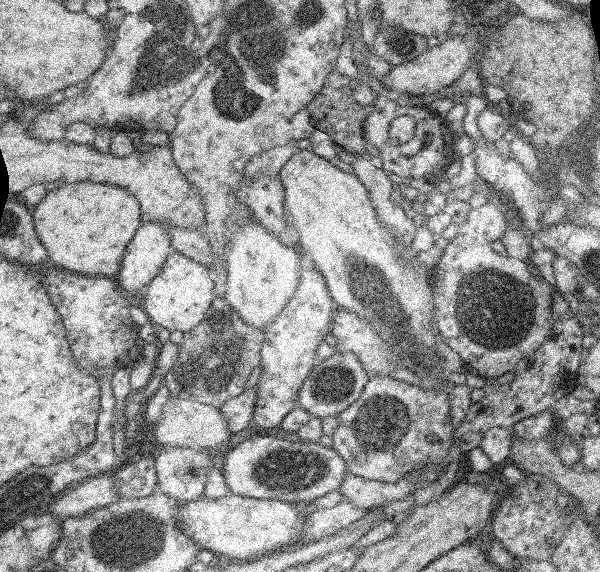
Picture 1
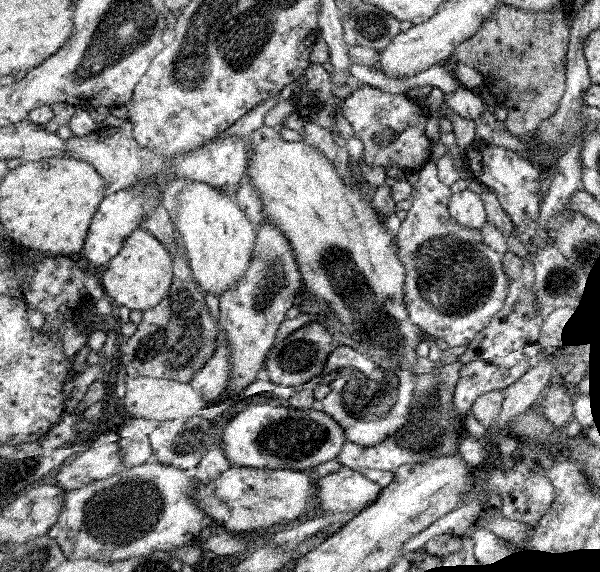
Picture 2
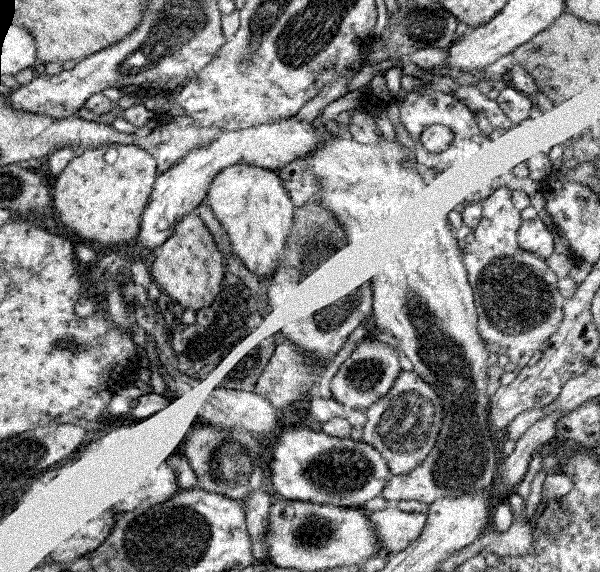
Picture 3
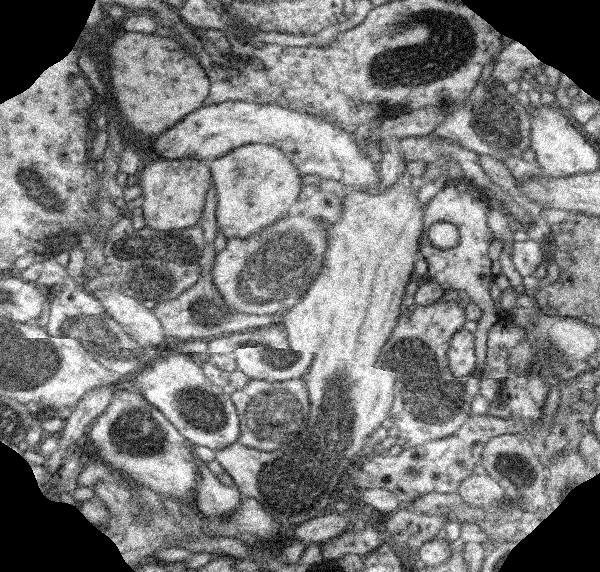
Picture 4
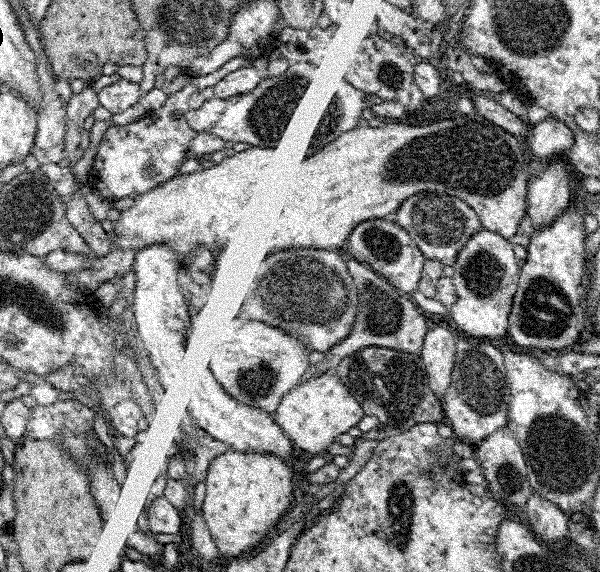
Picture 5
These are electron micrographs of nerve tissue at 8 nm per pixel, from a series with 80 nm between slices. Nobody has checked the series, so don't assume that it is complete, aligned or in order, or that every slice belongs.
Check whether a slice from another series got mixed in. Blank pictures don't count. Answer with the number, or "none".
none

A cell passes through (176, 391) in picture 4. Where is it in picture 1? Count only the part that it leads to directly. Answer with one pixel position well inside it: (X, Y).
(268, 468)

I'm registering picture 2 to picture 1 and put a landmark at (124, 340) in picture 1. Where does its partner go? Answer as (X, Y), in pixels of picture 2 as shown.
(87, 316)

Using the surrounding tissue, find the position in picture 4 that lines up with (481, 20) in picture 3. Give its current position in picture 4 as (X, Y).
(553, 168)

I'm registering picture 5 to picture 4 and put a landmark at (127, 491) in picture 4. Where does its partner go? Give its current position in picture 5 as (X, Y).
(597, 284)

